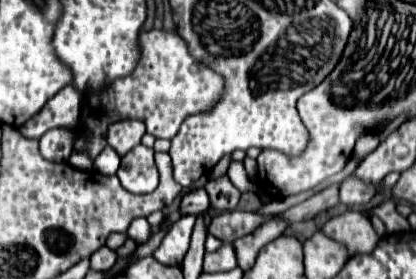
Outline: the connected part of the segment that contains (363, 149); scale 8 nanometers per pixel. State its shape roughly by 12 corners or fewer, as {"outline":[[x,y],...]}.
{"outline":[[377,134],[357,140],[353,154],[359,160],[379,146]]}

